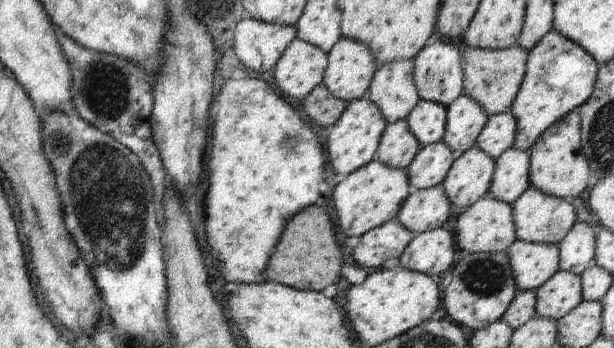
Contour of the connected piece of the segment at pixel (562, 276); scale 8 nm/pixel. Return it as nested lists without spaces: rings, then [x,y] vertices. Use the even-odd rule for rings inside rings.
[[[559,270],[536,293],[536,314],[545,319],[558,320],[582,303],[581,278]]]

